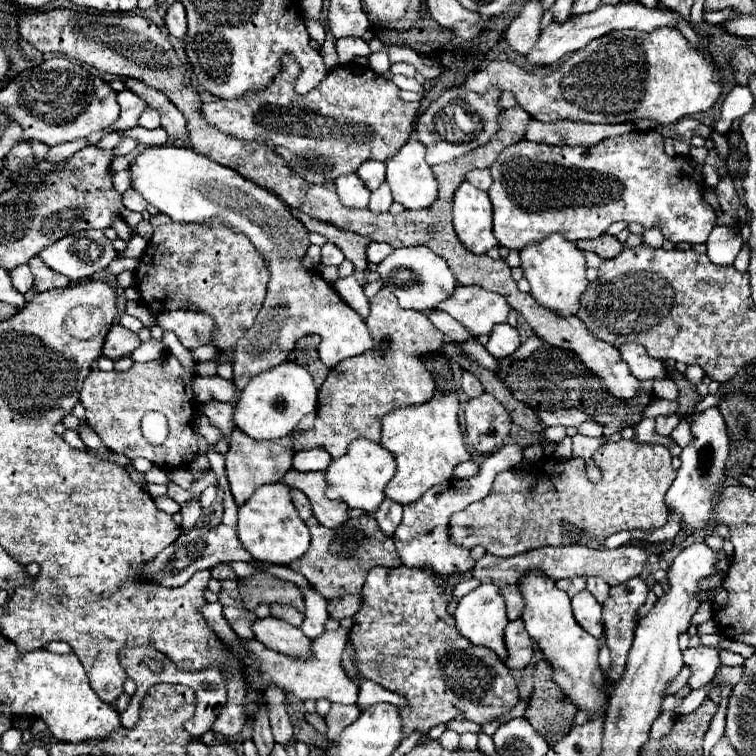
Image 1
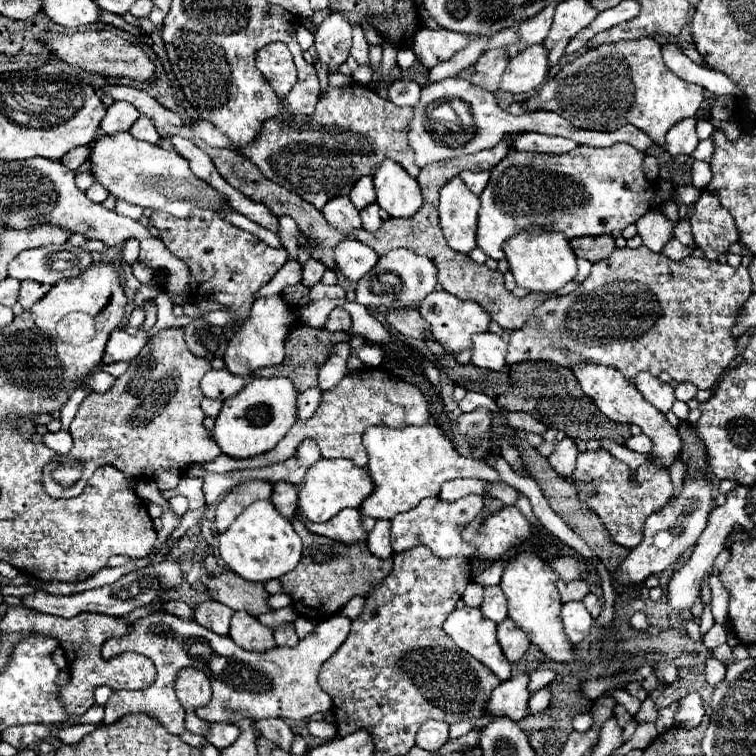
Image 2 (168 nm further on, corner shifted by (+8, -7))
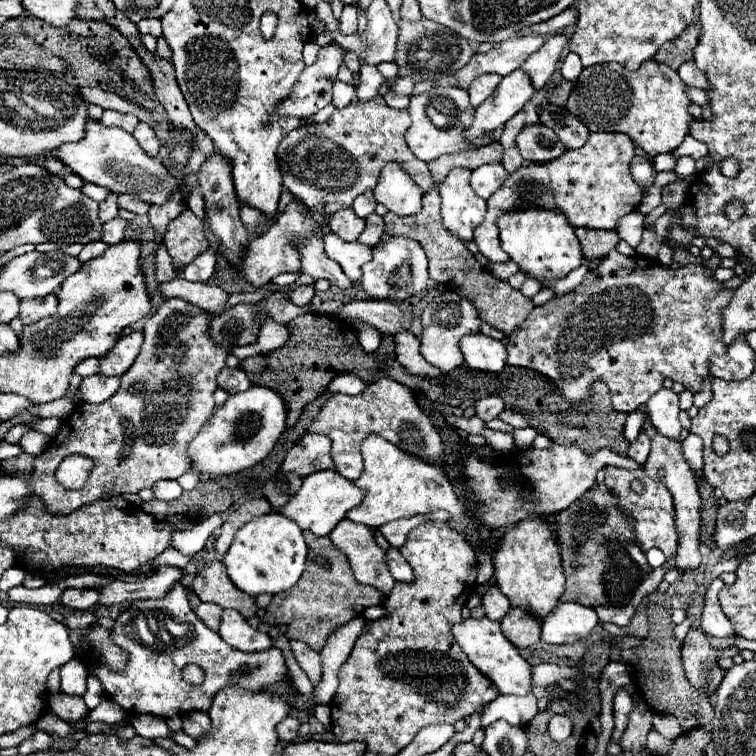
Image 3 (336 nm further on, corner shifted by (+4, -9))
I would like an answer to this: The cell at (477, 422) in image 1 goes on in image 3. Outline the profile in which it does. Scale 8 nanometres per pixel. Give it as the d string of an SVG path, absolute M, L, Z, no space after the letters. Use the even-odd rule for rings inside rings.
M489 395L489 397L483 397L477 401L475 405L477 409L477 417L483 419L483 421L489 421L489 419L497 419L499 413L505 409L505 403L499 395Z

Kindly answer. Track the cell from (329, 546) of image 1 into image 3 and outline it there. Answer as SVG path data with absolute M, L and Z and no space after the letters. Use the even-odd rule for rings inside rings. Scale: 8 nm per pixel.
M303 531L303 535L309 547L307 567L299 583L291 587L291 591L279 593L271 599L261 621L267 625L285 625L285 635L289 639L303 641L311 649L321 651L327 637L333 635L335 629L339 629L353 617L359 617L365 607L381 605L383 595L375 587L361 585L355 581L347 557L331 543L329 537L315 537L311 531Z

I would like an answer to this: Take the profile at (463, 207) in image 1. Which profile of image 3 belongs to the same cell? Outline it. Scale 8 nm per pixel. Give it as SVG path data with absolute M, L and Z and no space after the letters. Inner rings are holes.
M451 169L445 181L439 185L443 225L459 239L471 241L477 225L483 223L487 203L475 195L469 185L469 169Z

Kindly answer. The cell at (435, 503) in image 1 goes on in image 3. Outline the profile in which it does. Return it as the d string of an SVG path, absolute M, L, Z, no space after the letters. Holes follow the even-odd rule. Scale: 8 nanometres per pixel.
M415 515L415 517L411 517L411 519L397 519L397 521L391 521L391 523L383 525L383 527L379 527L379 529L373 529L373 535L375 535L375 533L383 535L393 547L399 549L399 547L405 543L407 533L409 533L413 527L421 525L421 523L425 523L425 517L423 517L423 515Z

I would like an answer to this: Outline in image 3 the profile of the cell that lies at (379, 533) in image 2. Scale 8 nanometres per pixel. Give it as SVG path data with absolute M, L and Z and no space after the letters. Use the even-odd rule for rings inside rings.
M389 549L389 553L387 553L387 565L389 565L389 571L391 571L391 575L393 575L395 581L413 583L411 565L403 559L403 555L397 549Z

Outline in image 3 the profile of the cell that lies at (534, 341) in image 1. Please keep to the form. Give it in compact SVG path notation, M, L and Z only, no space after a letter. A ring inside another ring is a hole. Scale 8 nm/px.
M611 251L595 271L587 273L587 279L583 279L583 283L579 283L579 287L575 287L575 291L569 291L569 293L561 295L561 297L551 297L545 305L535 307L531 311L531 315L509 335L507 363L513 365L513 367L533 369L533 371L549 377L557 385L557 389L563 393L563 397L567 401L589 401L591 399L591 385L595 381L605 381L609 385L609 391L611 391L613 409L621 411L621 413L631 413L631 411L637 411L639 407L643 407L647 403L647 399L655 391L659 391L663 387L665 377L669 377L673 381L679 381L685 387L691 387L691 391L701 391L703 379L709 377L709 369L707 369L709 367L709 357L727 353L727 345L721 339L721 309L731 301L733 291L723 289L723 283L717 283L713 279L713 271L705 269L701 265L687 265L687 267L681 267L681 269L673 271L669 267L663 267L663 265L657 265L657 263L651 263L651 261L643 263L643 265L637 263L637 261L645 261L645 259L625 257L619 251Z

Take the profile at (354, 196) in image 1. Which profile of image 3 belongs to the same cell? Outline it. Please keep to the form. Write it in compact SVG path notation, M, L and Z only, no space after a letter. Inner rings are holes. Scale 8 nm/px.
M339 209L331 219L329 219L329 229L343 241L357 241L359 235L365 229L365 221L355 215L353 209Z

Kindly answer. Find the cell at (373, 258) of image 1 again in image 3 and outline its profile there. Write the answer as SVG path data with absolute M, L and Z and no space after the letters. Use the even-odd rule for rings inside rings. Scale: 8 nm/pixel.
M333 233L325 235L325 255L341 265L345 275L351 281L361 281L361 265L371 259L371 247L365 247L359 241L347 243L337 239Z

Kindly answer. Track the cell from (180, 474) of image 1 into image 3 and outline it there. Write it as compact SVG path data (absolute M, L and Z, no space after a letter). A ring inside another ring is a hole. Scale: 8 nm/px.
M159 481L159 483L155 483L155 487L153 487L155 499L161 499L161 501L173 501L173 499L177 499L181 493L183 493L183 489L181 489L181 485L179 485L177 481Z

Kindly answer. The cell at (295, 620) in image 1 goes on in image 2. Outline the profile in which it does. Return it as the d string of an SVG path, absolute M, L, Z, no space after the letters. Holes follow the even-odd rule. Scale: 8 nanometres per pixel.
M291 621L283 623L275 629L275 641L277 641L277 645L283 645L283 647L295 647L297 645L299 637L297 637L295 627L293 627Z

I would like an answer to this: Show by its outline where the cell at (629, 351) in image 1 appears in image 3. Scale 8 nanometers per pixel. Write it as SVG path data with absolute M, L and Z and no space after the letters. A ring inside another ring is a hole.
M661 387L647 403L645 403L647 419L663 437L679 439L681 423L679 423L679 399L671 389Z

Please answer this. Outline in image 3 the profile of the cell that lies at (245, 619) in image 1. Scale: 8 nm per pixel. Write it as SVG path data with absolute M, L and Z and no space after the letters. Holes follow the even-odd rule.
M201 603L195 613L207 627L211 627L211 631L217 631L221 623L221 611L223 609L219 609L215 603Z

